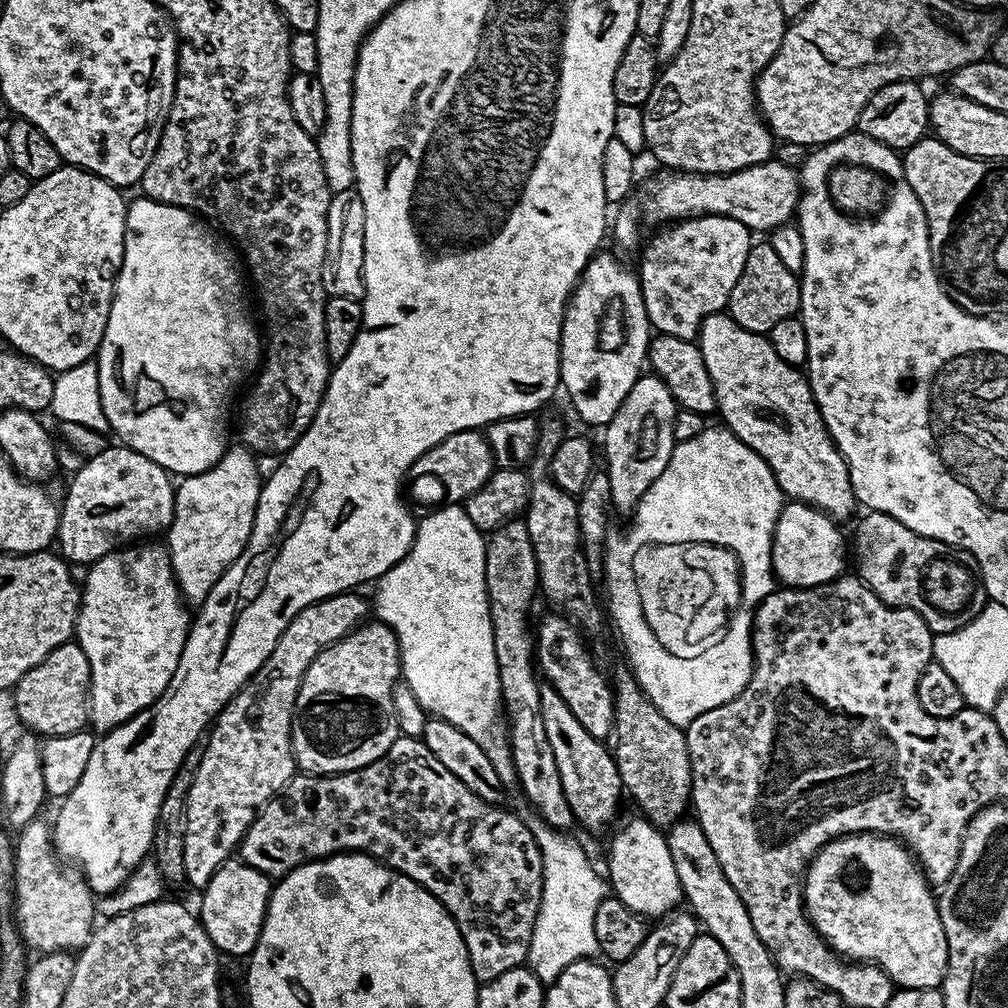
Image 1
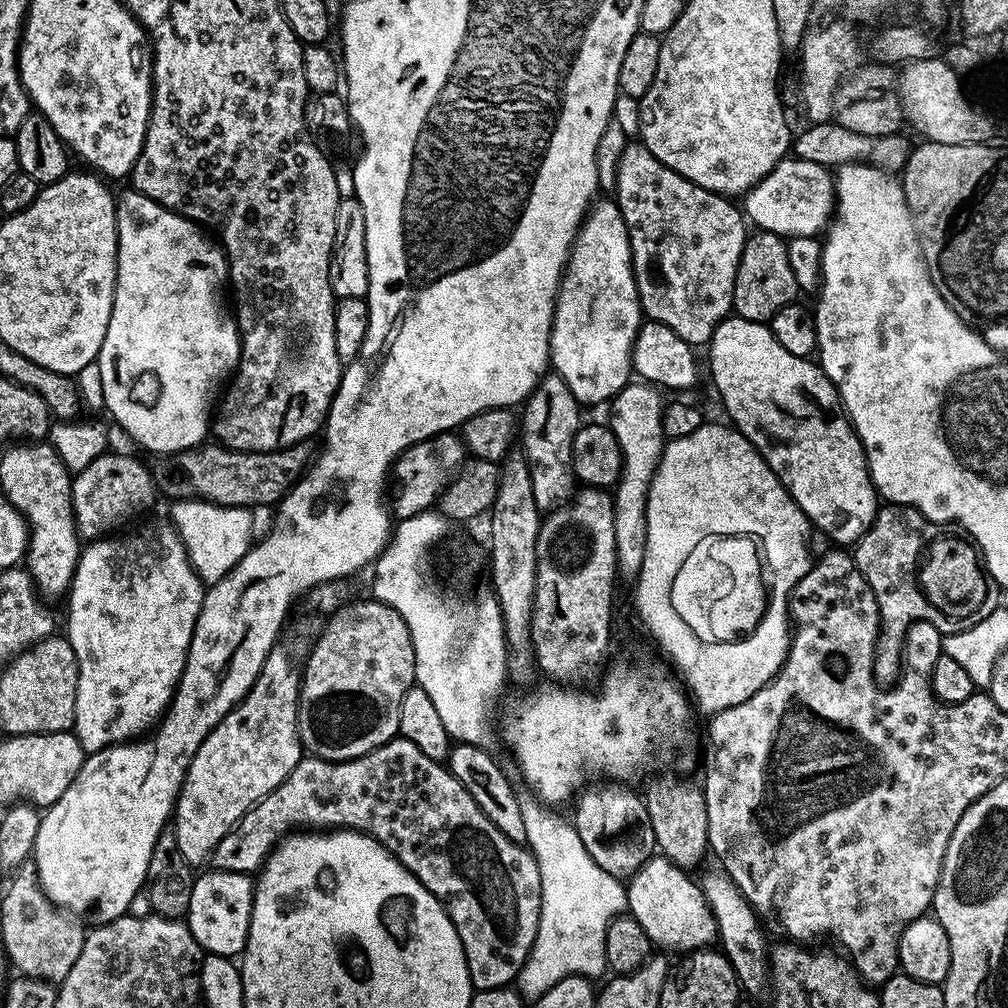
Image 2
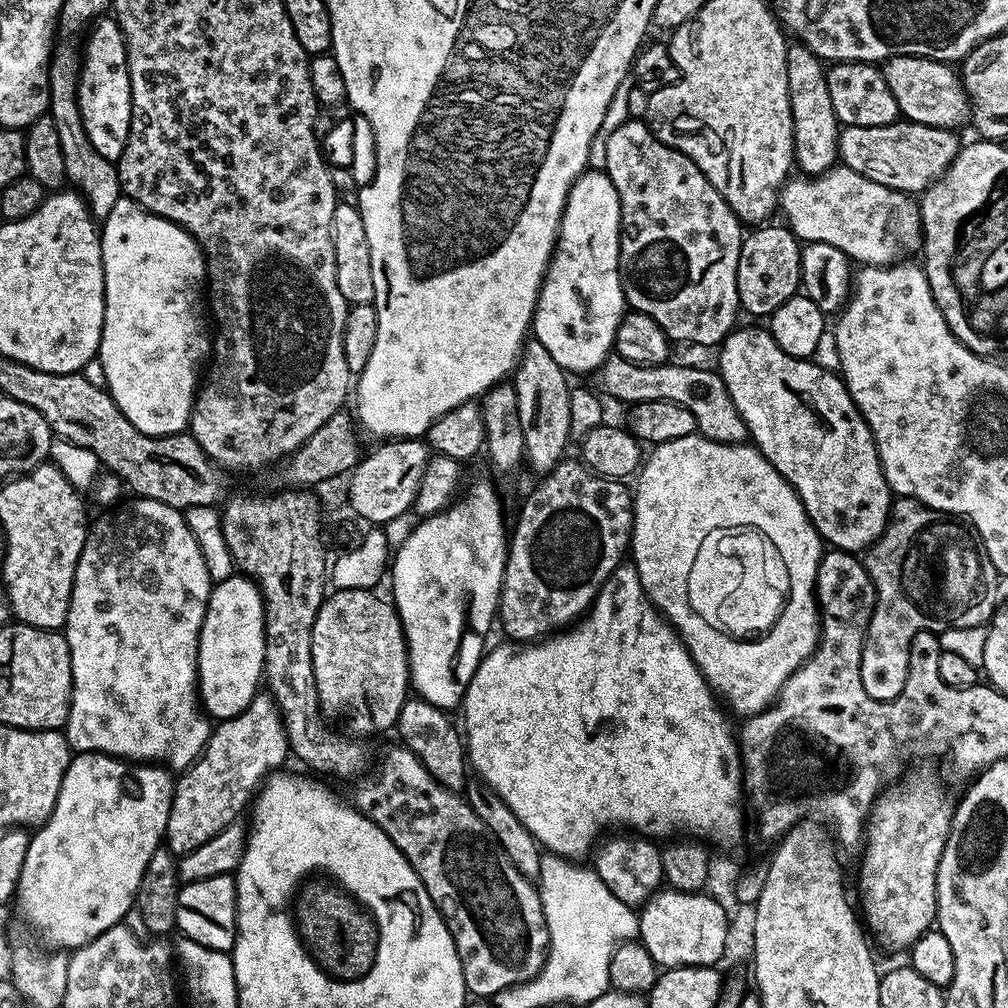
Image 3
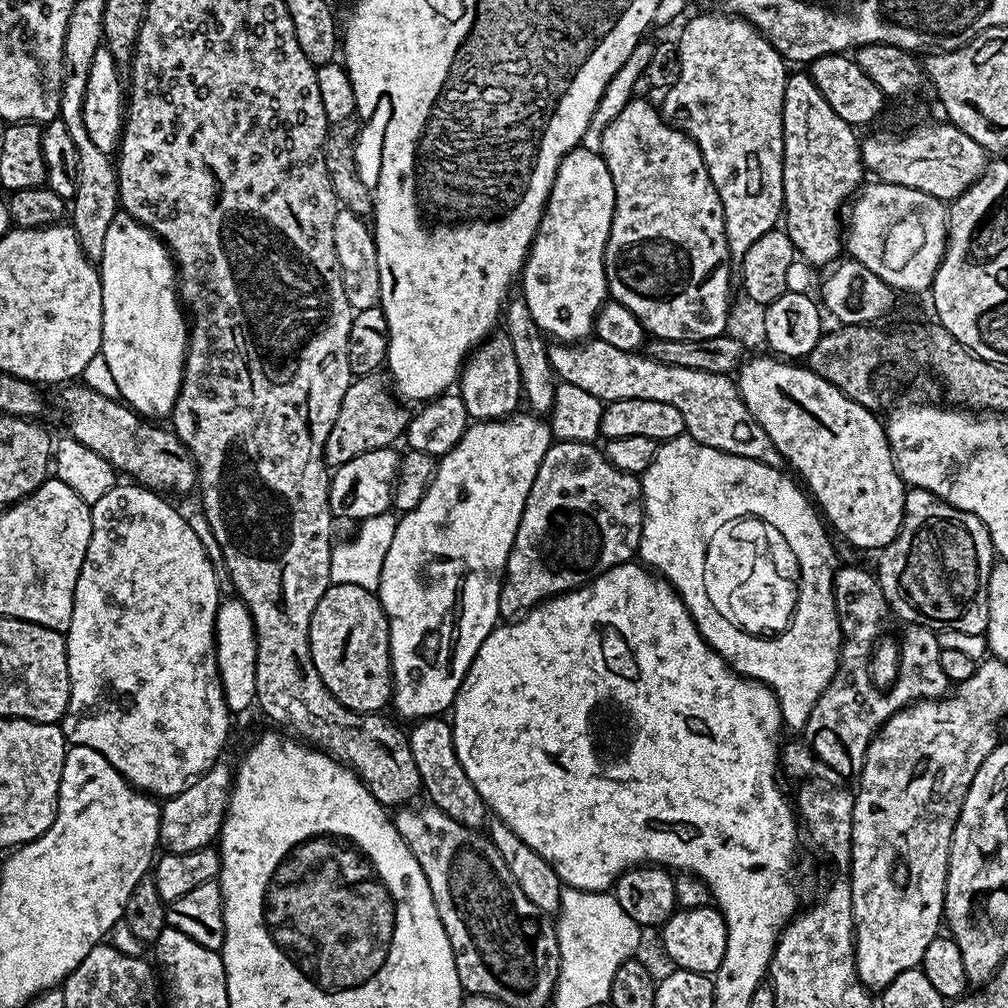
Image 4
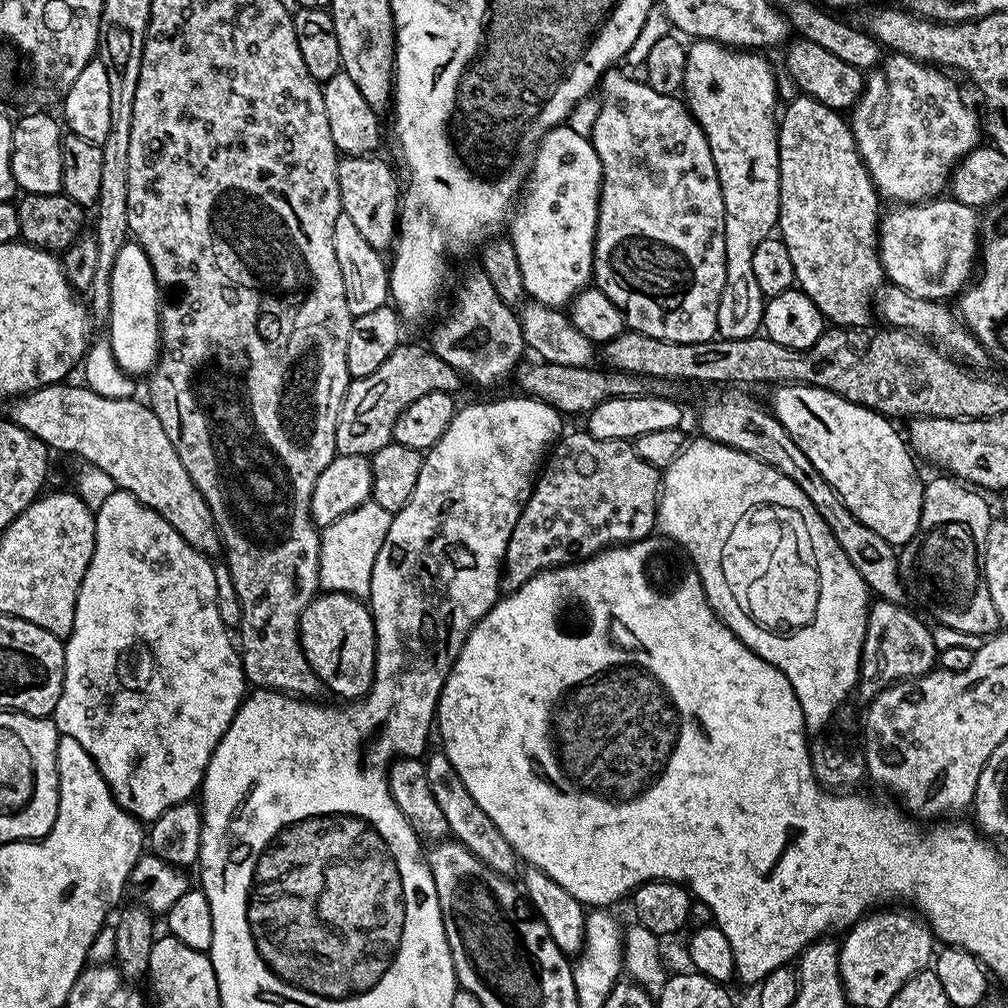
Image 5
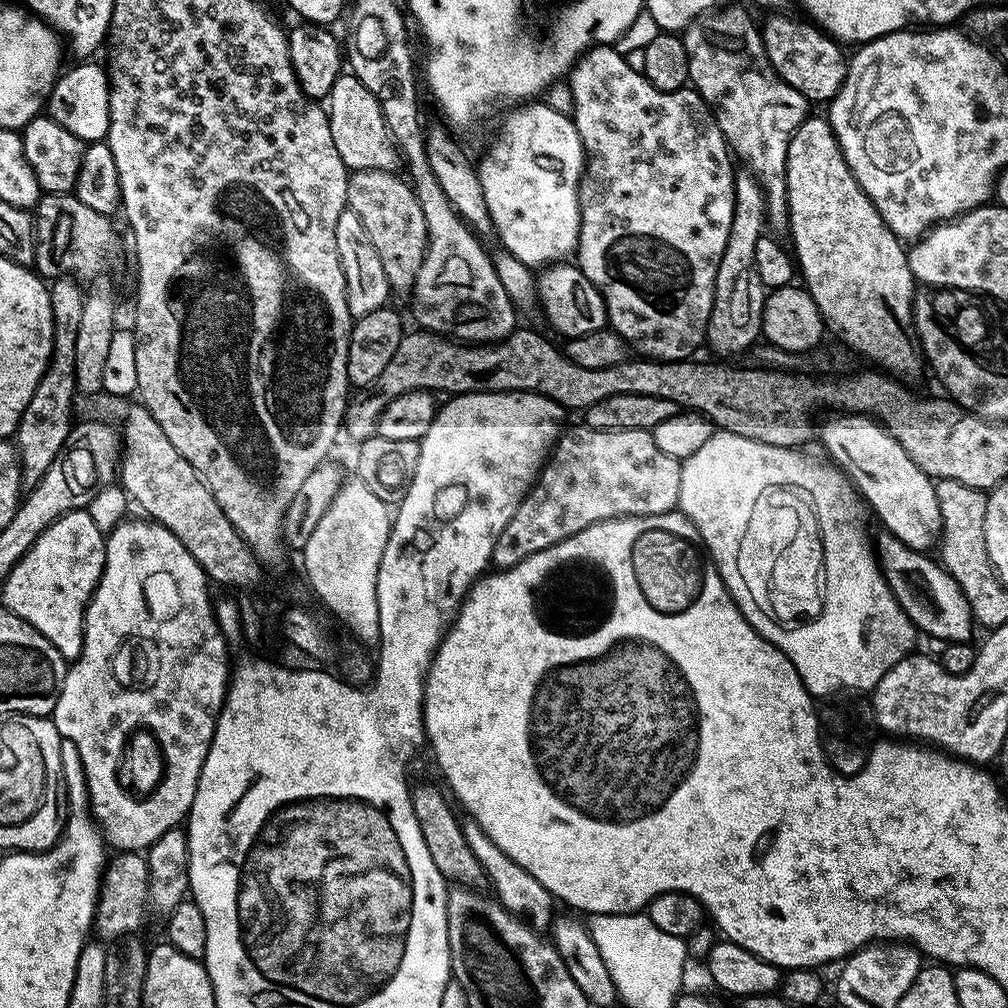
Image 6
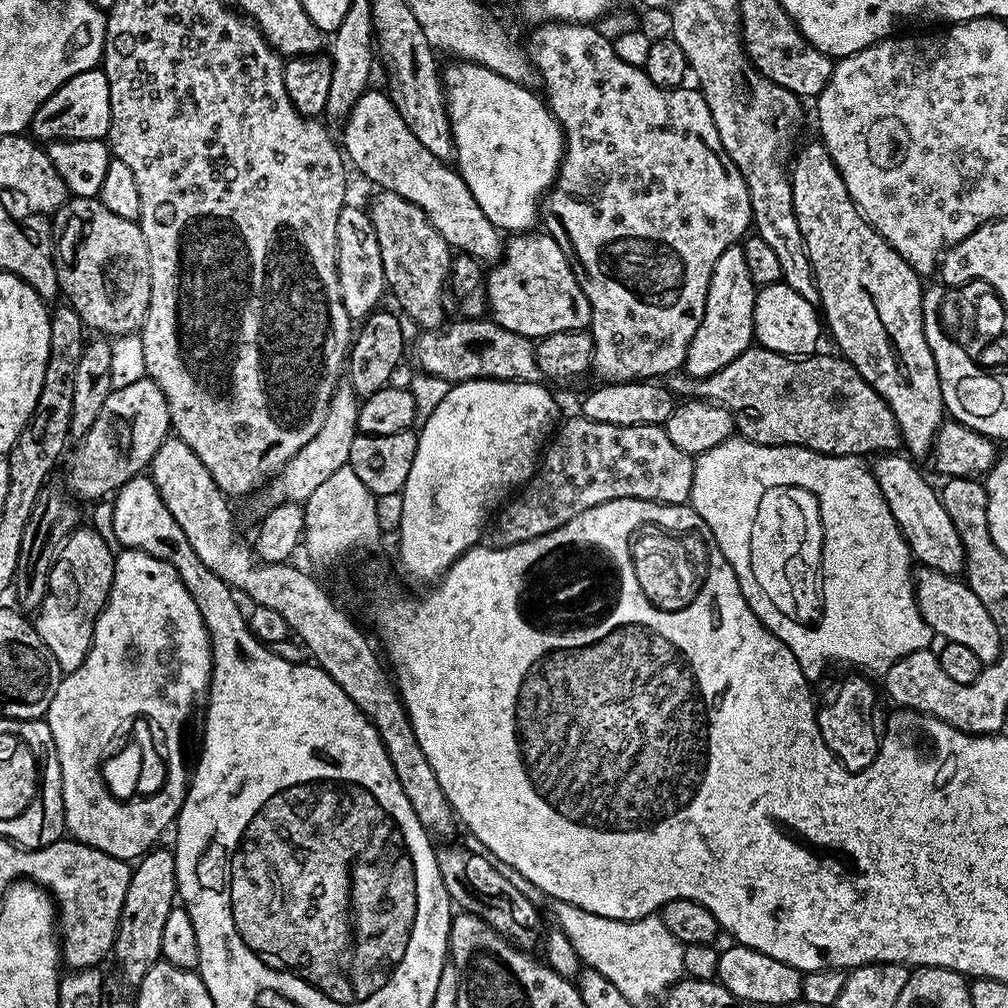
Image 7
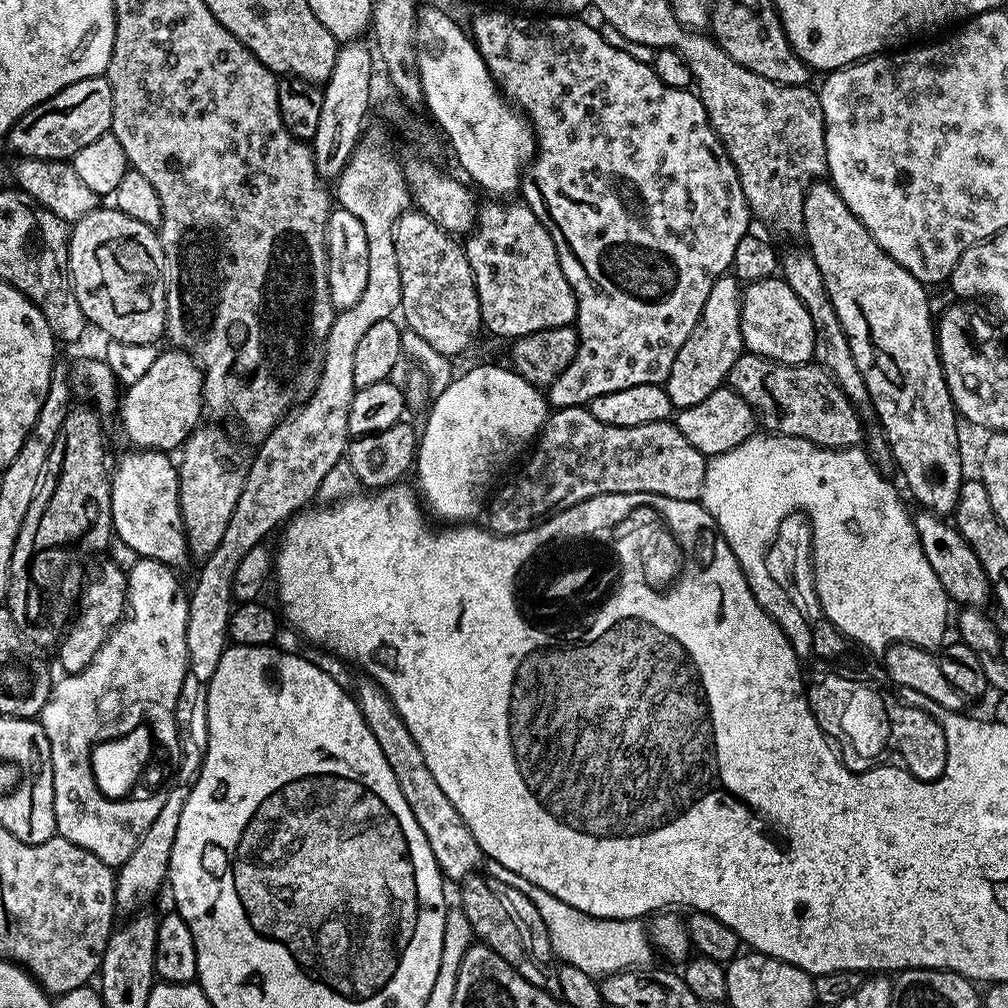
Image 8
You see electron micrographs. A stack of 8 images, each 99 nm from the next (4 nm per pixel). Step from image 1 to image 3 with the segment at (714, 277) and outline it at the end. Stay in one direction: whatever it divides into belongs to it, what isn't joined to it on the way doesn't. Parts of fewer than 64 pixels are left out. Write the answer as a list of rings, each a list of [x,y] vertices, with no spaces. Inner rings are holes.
[[[629,119],[614,134],[610,134],[610,142],[606,144],[606,162],[604,168],[608,177],[614,182],[614,190],[618,190],[620,199],[620,279],[624,281],[624,298],[627,307],[634,312],[650,314],[658,326],[662,326],[669,341],[685,340],[688,344],[713,344],[719,345],[728,337],[728,333],[737,327],[736,312],[740,308],[740,299],[736,289],[736,271],[738,270],[738,254],[746,235],[742,221],[736,217],[734,210],[714,190],[714,186],[702,174],[702,170],[690,158],[686,158],[677,148],[666,146],[658,142],[658,138],[649,130],[643,119]]]

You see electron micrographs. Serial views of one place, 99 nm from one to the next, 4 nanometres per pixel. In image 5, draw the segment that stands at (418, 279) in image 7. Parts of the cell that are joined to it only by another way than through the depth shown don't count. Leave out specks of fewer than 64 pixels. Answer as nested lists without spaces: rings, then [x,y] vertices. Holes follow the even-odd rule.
[[[372,154],[344,156],[337,163],[340,211],[346,218],[350,218],[350,222],[354,222],[354,227],[362,233],[366,242],[370,242],[370,246],[388,250],[395,245],[398,235],[402,186],[396,182],[391,166],[376,158]]]

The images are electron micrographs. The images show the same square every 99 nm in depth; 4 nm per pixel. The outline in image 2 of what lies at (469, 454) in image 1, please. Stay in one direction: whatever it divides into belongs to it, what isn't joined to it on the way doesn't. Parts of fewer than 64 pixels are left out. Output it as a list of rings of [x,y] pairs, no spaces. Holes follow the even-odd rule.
[[[455,431],[439,432],[429,440],[418,442],[410,446],[400,455],[394,465],[394,480],[400,483],[396,497],[391,497],[390,512],[397,521],[410,518],[419,512],[429,511],[437,503],[438,497],[448,485],[449,480],[455,477],[466,460],[464,441]]]

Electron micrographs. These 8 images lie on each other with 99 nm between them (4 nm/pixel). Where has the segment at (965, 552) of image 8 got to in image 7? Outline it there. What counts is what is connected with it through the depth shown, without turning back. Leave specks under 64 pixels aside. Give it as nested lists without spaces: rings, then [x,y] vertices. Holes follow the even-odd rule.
[[[884,454],[877,460],[880,461],[874,464],[876,481],[913,557],[925,568],[959,577],[964,570],[964,547],[958,538],[958,530],[954,530],[954,522],[950,522],[950,514],[946,514],[946,506],[941,502],[937,489],[928,485],[927,478],[912,465],[915,463],[907,455]]]

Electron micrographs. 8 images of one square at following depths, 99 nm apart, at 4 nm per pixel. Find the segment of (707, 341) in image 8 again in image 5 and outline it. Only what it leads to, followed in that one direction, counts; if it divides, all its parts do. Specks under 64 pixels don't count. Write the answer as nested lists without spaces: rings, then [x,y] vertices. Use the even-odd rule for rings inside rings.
[[[693,39],[687,45],[686,78],[682,89],[683,99],[688,105],[688,111],[702,126],[706,138],[710,142],[710,154],[714,154],[714,166],[718,170],[718,182],[722,186],[722,202],[724,203],[724,221],[726,222],[726,286],[722,286],[722,294],[718,302],[717,333],[723,338],[750,338],[761,331],[764,323],[764,306],[766,297],[764,291],[754,279],[754,250],[758,250],[758,242],[777,231],[780,222],[780,142],[778,139],[778,108],[776,112],[776,76],[772,68],[763,60],[763,55],[752,50],[737,50],[727,43],[718,40]]]

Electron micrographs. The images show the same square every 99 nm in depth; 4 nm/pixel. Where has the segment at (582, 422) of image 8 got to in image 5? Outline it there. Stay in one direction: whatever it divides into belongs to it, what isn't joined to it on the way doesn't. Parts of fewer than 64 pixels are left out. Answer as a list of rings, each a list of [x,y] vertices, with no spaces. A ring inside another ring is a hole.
[[[587,430],[570,432],[561,435],[551,449],[532,486],[530,498],[510,534],[500,577],[500,587],[505,593],[517,592],[523,584],[530,582],[530,578],[545,572],[547,568],[560,568],[564,564],[586,560],[618,544],[647,540],[657,527],[656,508],[660,505],[661,469],[650,466],[650,462],[638,454],[635,443],[594,438]]]

